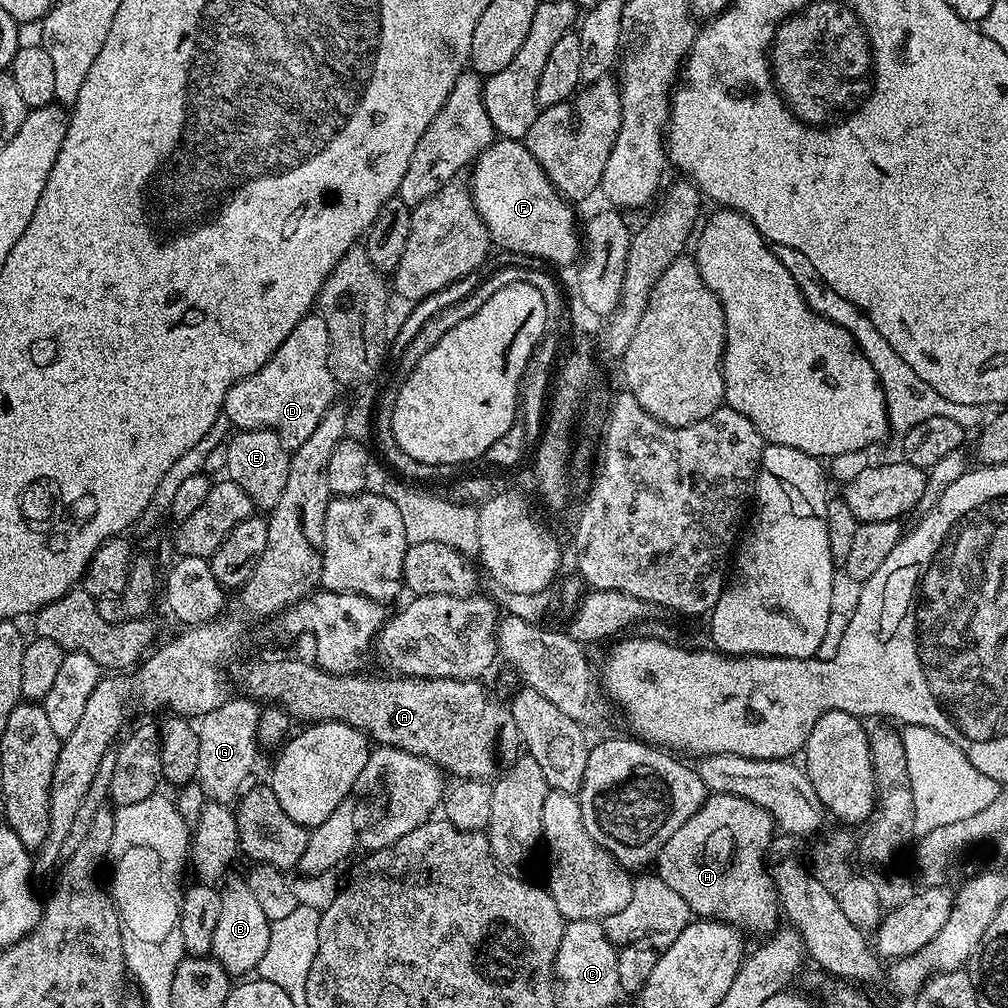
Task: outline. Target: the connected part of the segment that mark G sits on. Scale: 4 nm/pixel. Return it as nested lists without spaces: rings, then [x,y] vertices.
[[[247,698],[239,699],[228,699],[225,704],[218,706],[218,710],[210,710],[210,714],[201,716],[198,720],[196,780],[208,800],[216,800],[226,805],[231,805],[249,783],[247,782],[248,775],[256,764],[256,750],[258,751],[256,727],[262,709],[261,705]]]

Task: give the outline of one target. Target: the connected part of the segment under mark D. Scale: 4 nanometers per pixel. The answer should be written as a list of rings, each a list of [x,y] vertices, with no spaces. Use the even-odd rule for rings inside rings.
[[[309,314],[290,330],[286,342],[274,350],[274,354],[254,374],[250,374],[245,380],[239,380],[230,390],[224,399],[223,419],[229,420],[236,430],[254,430],[255,428],[268,428],[284,444],[285,448],[291,450],[302,446],[310,434],[314,434],[314,426],[322,422],[326,410],[333,407],[338,385],[332,377],[332,371],[328,365],[328,331],[326,322],[319,314]]]

